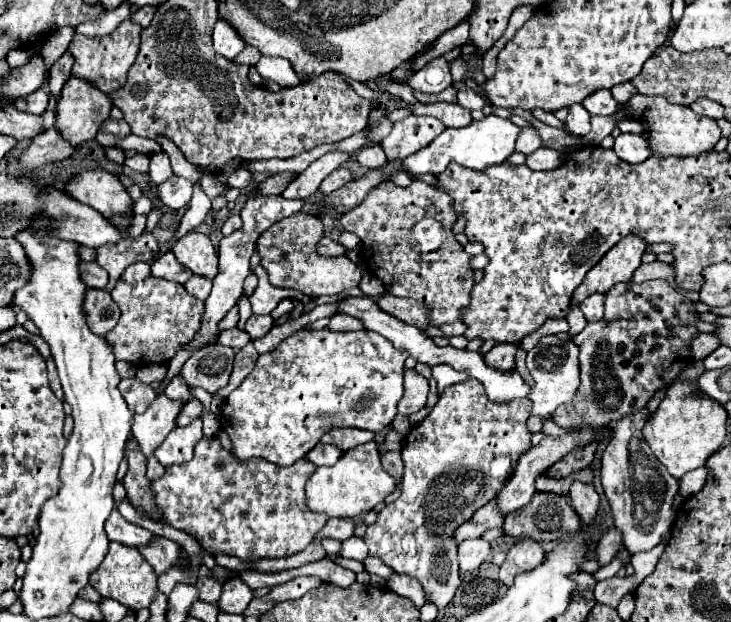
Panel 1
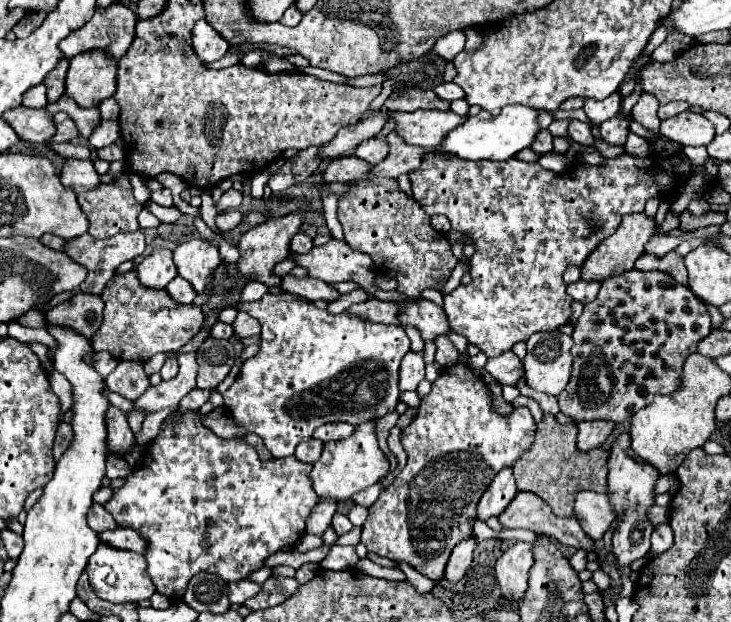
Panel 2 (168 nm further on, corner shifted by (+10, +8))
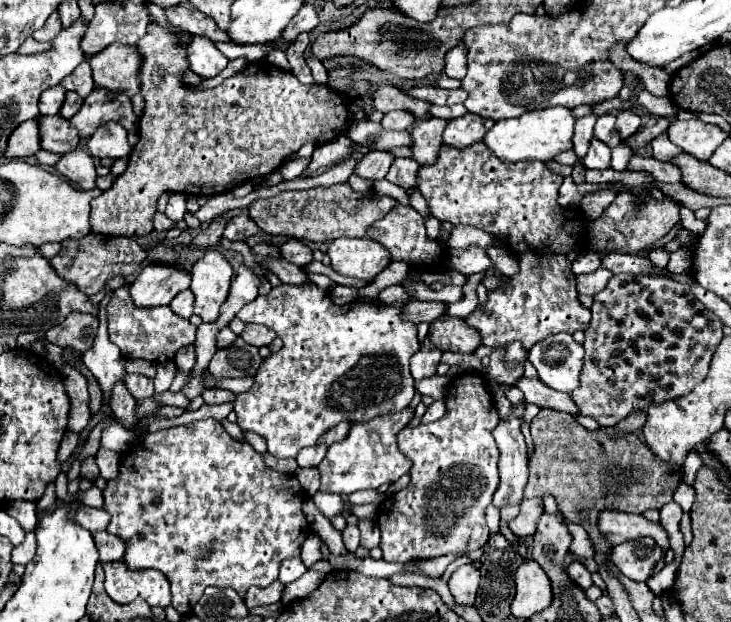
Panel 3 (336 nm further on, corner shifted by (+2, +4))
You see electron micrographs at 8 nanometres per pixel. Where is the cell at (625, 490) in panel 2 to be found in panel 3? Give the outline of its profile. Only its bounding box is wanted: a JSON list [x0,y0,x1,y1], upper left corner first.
[612,538,664,580]

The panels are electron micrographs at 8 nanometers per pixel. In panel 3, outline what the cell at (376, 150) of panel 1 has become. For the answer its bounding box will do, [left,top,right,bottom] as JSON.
[386,158,420,190]

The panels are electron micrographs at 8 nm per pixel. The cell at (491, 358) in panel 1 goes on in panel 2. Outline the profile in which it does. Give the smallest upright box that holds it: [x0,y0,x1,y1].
[486,350,524,384]

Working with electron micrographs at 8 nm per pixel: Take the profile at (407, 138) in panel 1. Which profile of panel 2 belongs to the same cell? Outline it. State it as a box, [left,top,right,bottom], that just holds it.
[392,110,464,148]

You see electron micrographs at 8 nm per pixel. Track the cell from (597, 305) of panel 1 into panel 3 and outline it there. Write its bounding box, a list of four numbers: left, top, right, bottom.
[576,268,612,296]

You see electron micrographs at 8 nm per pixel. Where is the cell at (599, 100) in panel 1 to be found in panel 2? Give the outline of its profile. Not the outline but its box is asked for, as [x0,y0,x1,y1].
[584,94,620,124]

